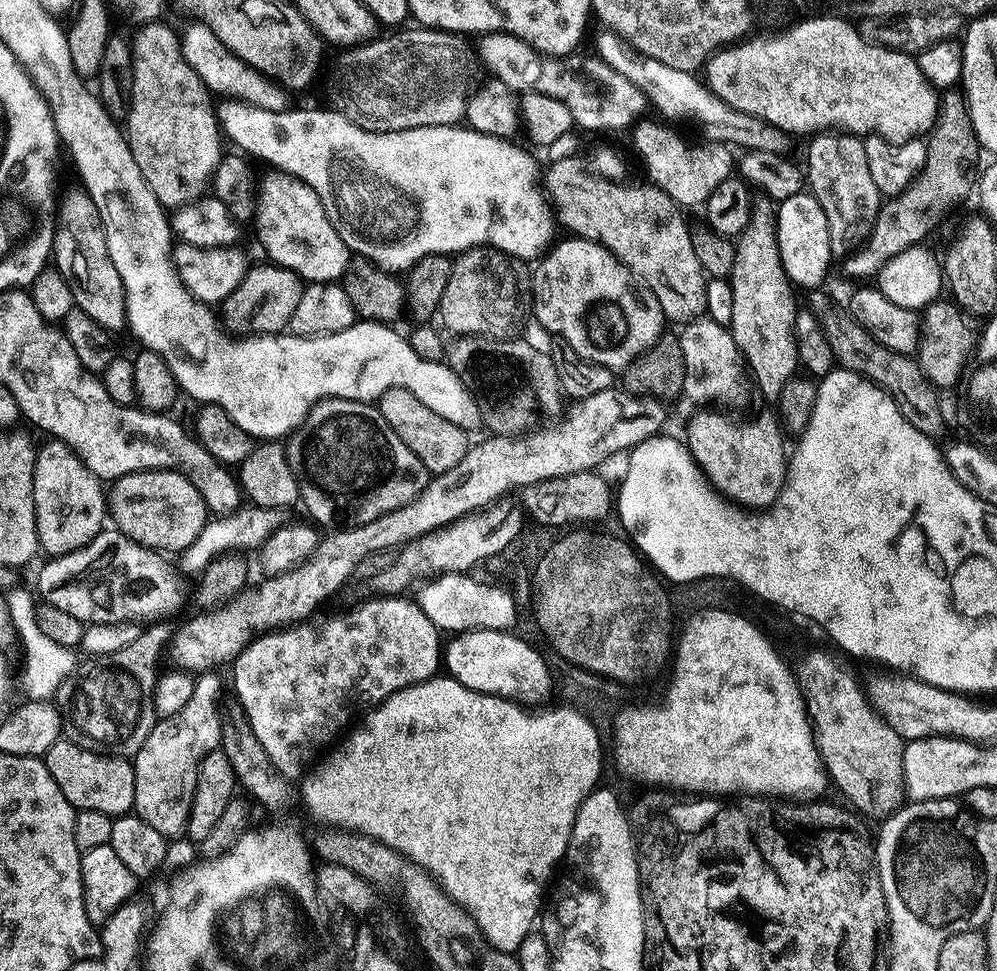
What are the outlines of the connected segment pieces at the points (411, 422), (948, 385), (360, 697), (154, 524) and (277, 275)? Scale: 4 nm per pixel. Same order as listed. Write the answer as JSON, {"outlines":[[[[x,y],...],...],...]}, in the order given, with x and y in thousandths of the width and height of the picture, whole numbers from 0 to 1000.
{"outlines":[[[[392,400],[381,407],[379,419],[383,430],[391,435],[395,447],[415,463],[415,468],[423,476],[423,480],[431,488],[440,488],[459,479],[471,460],[470,446],[464,441],[455,439],[427,418],[427,414],[420,413],[416,406],[407,400]]],[[[944,307],[928,318],[925,330],[925,349],[921,359],[923,379],[943,402],[955,402],[960,399],[958,395],[962,393],[963,386],[965,391],[981,358],[981,338],[979,340],[975,335],[976,326],[962,313],[958,311],[950,313],[949,309]]],[[[370,617],[370,622],[351,631],[345,643],[327,648],[318,659],[301,651],[289,651],[293,649],[262,654],[232,682],[233,704],[245,728],[247,745],[269,778],[273,791],[289,805],[300,804],[314,790],[318,780],[354,745],[352,742],[357,736],[368,734],[399,711],[424,704],[442,691],[443,651],[416,617],[407,617]]],[[[131,486],[118,491],[107,504],[106,527],[116,539],[115,547],[161,571],[184,570],[211,535],[199,505],[181,486]]],[[[281,273],[252,275],[244,289],[222,312],[224,335],[237,344],[278,345],[289,338],[290,330],[302,311],[306,291],[301,284]]]]}

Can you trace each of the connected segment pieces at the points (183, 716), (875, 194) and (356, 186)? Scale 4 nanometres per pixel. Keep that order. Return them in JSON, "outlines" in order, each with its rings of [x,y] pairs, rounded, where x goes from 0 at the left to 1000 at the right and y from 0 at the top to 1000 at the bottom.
{"outlines":[[[[204,691],[196,697],[195,715],[191,715],[191,723],[165,742],[157,740],[156,747],[150,752],[146,764],[137,772],[132,783],[134,793],[134,826],[132,827],[135,839],[142,842],[142,847],[150,847],[154,855],[163,861],[176,863],[186,860],[191,836],[195,830],[195,820],[199,814],[201,790],[210,774],[218,773],[221,766],[221,733],[217,724],[221,721],[221,700],[216,691]]],[[[820,138],[813,144],[810,152],[810,194],[828,218],[835,265],[845,268],[868,252],[880,227],[885,203],[873,180],[864,141],[854,138]]],[[[225,101],[219,107],[219,127],[224,139],[228,143],[230,140],[239,151],[243,152],[241,154],[244,158],[250,159],[249,157],[251,157],[261,164],[273,168],[270,170],[273,170],[276,174],[290,177],[291,180],[298,181],[303,187],[307,187],[307,192],[311,192],[311,196],[315,196],[315,200],[319,200],[319,204],[335,233],[335,237],[339,237],[339,241],[349,255],[350,261],[366,264],[368,268],[372,268],[374,272],[384,276],[386,280],[401,282],[413,276],[420,268],[428,264],[460,262],[466,260],[468,255],[488,252],[492,248],[489,247],[492,243],[497,246],[494,247],[496,254],[519,269],[534,268],[533,270],[538,270],[551,258],[552,252],[555,250],[554,222],[556,227],[556,218],[555,215],[554,218],[550,215],[551,207],[548,202],[548,207],[546,207],[546,202],[542,199],[543,178],[542,181],[538,178],[538,169],[534,166],[533,159],[525,157],[520,149],[513,148],[515,146],[513,143],[488,140],[475,135],[471,131],[454,130],[452,128],[412,132],[402,136],[372,136],[371,134],[363,134],[363,130],[348,124],[344,115],[340,113],[332,114],[324,115],[321,111],[301,111],[298,115],[296,113],[272,115],[271,113],[257,111],[254,107],[246,107],[244,103]]]]}

